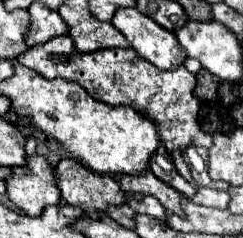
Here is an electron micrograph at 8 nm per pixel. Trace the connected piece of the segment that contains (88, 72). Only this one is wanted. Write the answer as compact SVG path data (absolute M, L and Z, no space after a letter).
M68 35L54 37L46 43L30 47L24 55L18 57L18 61L38 71L46 79L60 77L82 85L96 101L108 105L130 105L156 125L160 141L168 153L192 145L212 145L212 135L204 133L198 123L200 99L194 95L196 77L182 65L176 69L160 71L152 63L138 57L134 49L102 49L94 53L78 53L74 51L74 43Z

